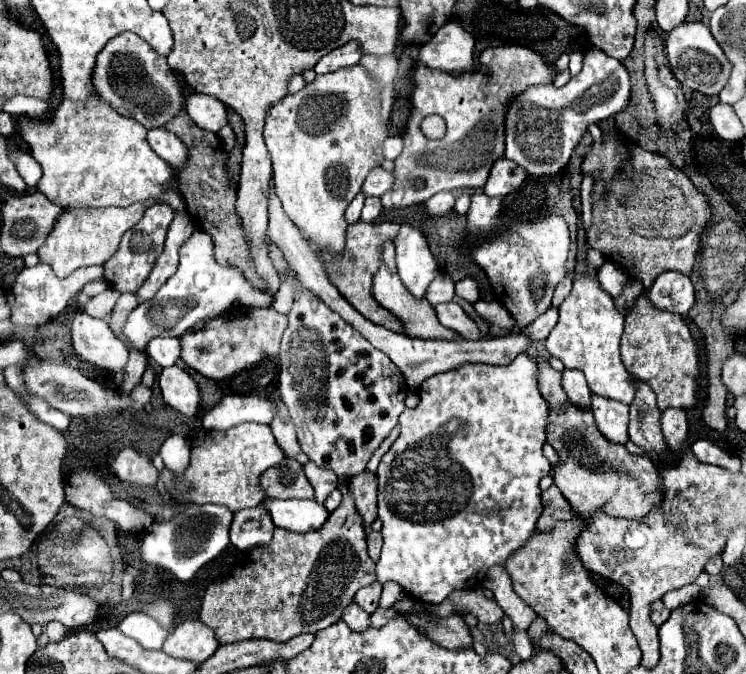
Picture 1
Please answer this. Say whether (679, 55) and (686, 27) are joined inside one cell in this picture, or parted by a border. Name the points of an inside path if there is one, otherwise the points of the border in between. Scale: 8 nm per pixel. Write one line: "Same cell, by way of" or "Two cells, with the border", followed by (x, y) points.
Same cell, by way of (685, 41)

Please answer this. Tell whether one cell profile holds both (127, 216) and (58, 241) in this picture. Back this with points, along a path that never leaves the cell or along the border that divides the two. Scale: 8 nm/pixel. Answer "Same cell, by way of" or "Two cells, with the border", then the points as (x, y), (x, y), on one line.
Same cell, by way of (81, 236)

